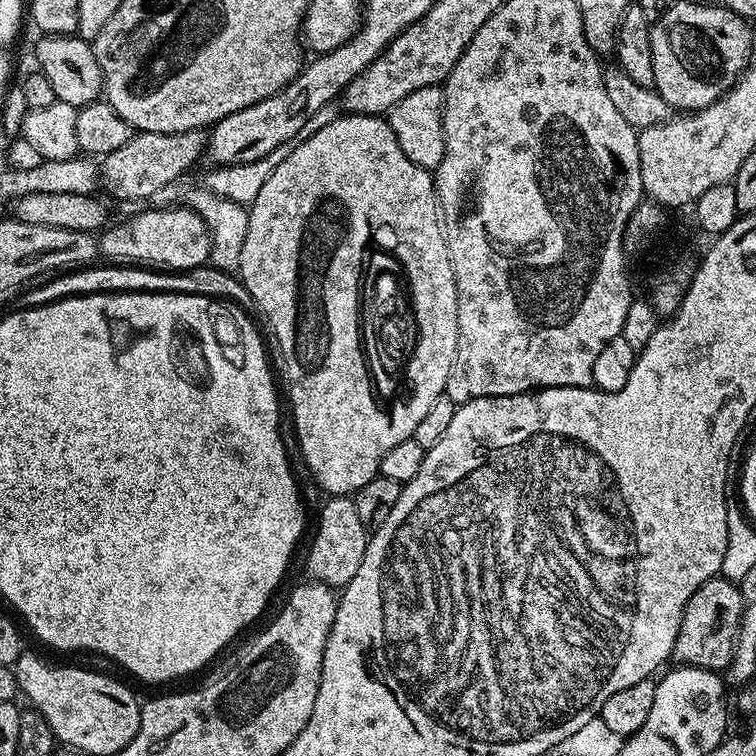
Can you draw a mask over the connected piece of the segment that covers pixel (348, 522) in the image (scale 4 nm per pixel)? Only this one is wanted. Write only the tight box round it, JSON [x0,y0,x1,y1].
[308,496,370,590]

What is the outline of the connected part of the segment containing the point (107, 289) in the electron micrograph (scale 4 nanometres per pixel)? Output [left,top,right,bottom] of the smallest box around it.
[19,266,253,310]

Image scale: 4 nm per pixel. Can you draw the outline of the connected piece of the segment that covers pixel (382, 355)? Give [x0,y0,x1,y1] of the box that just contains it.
[356,264,416,412]

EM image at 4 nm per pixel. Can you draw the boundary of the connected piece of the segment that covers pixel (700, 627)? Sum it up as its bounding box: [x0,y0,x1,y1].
[671,575,743,673]

